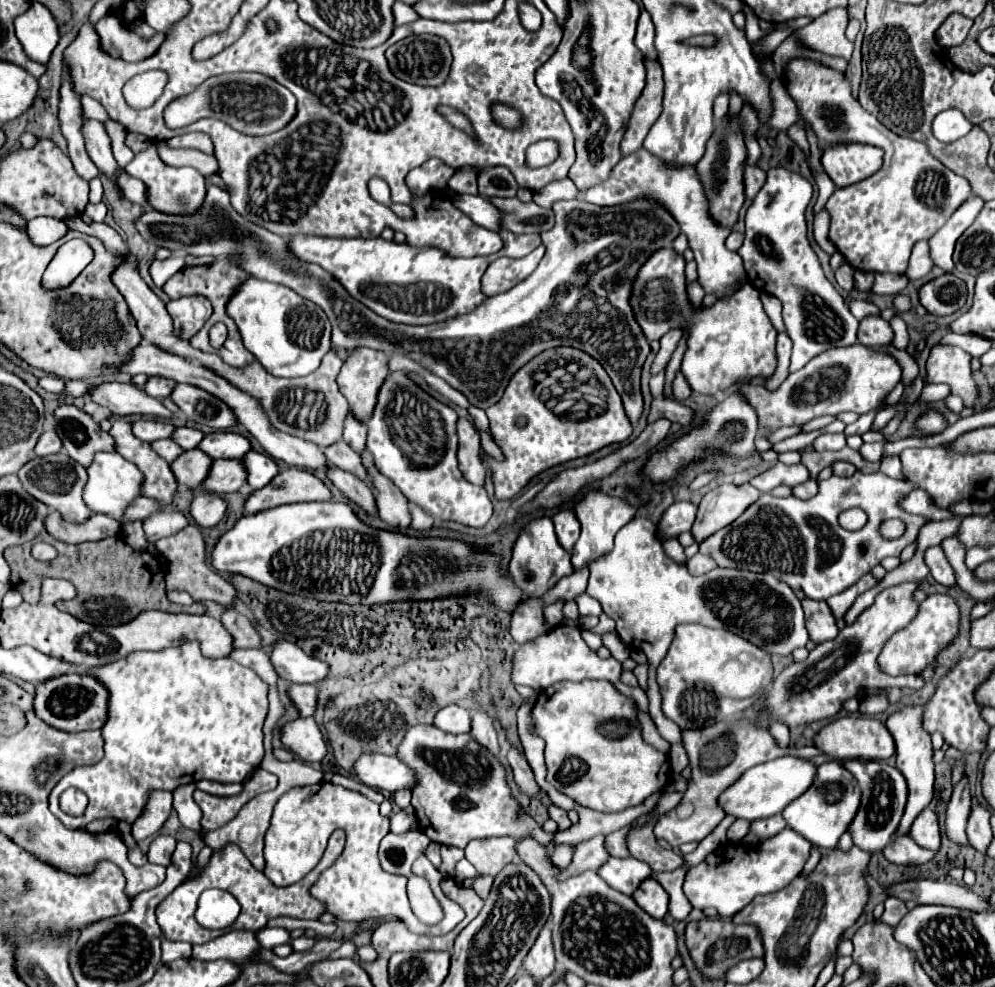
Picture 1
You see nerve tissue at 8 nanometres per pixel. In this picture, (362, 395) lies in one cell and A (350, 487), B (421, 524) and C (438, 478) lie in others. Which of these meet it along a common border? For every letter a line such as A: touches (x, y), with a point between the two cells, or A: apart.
A: apart
B: apart
C: touches (375, 395)

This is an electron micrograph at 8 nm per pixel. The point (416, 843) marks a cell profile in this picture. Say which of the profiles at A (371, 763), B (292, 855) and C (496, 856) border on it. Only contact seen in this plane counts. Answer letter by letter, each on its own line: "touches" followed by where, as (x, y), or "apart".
A: apart
B: touches (379, 859)
C: apart

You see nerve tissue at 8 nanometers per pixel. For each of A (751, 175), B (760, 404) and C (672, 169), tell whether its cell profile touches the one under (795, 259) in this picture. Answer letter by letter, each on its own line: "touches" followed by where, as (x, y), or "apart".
A: touches (761, 186)
B: touches (819, 354)
C: touches (742, 265)

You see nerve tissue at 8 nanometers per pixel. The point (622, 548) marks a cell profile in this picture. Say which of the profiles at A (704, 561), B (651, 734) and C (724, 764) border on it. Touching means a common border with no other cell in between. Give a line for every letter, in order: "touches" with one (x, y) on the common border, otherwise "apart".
A: touches (698, 574)
B: touches (656, 729)
C: touches (680, 736)

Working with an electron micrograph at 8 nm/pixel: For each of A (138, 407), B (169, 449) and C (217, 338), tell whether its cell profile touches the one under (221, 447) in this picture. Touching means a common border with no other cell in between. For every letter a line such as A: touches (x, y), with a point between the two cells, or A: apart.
A: apart
B: apart
C: apart

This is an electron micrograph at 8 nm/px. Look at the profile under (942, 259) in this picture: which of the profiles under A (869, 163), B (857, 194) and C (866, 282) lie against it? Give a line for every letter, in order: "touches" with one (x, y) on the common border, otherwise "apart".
A: apart
B: touches (951, 216)
C: apart

